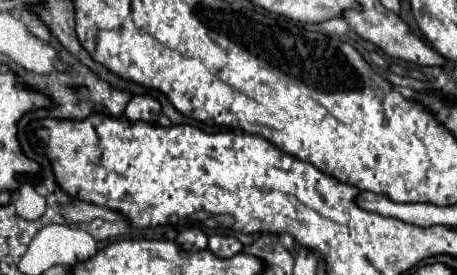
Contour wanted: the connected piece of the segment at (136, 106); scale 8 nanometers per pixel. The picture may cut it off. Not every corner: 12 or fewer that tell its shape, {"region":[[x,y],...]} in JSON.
{"region":[[134,96],[124,118],[158,124],[160,104],[150,96]]}

